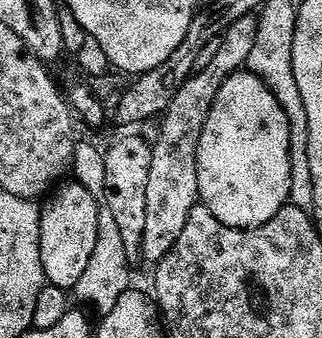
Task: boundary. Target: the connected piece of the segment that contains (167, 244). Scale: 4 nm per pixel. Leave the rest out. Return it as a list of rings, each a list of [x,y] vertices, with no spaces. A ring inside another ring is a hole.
[[[250,16],[235,20],[221,35],[219,52],[211,65],[196,72],[186,80],[183,88],[175,92],[175,100],[166,108],[160,119],[159,140],[152,143],[153,159],[151,176],[147,184],[147,228],[145,229],[144,261],[156,264],[164,260],[167,252],[175,248],[187,216],[199,205],[199,172],[197,171],[197,149],[207,116],[219,96],[219,88],[227,84],[233,74],[244,71],[249,64],[251,48],[255,48],[257,39],[257,18]]]

